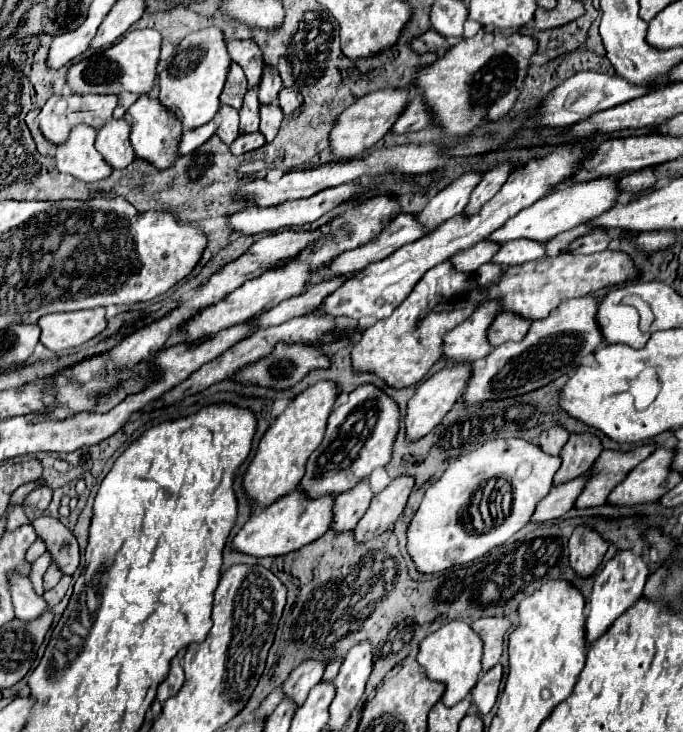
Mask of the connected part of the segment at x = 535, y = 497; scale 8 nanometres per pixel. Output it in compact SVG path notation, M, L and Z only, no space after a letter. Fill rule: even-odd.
M498 438L498 440L486 442L484 446L480 446L474 452L468 452L468 454L460 456L458 460L454 460L450 464L450 468L442 474L442 478L426 490L426 494L420 502L420 508L410 522L408 552L416 564L416 568L420 572L428 574L428 572L446 570L446 568L456 566L456 564L472 562L472 560L484 556L488 550L492 550L492 548L504 544L508 538L512 538L520 528L524 528L530 522L532 514L534 514L534 518L532 518L534 522L544 522L544 520L564 516L574 506L576 498L582 494L586 482L592 476L592 470L584 472L582 476L578 476L574 480L568 480L568 482L552 488L554 474L558 472L560 466L562 466L560 456L550 456L538 444L532 444L532 442L522 440L522 438L506 438L506 440Z

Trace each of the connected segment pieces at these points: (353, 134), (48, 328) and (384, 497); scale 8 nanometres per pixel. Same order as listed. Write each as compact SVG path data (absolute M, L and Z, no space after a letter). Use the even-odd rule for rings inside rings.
M386 88L372 94L362 96L352 106L348 106L334 122L330 130L330 148L332 148L332 160L350 160L362 154L364 150L372 148L394 124L394 118L398 118L398 112L402 112L402 106L406 106L408 88Z
M104 308L46 314L38 320L42 330L40 342L54 354L64 354L72 348L80 348L106 328L104 314Z
M398 476L382 492L378 492L372 498L370 508L354 528L356 538L360 542L366 542L388 530L402 514L408 496L412 494L412 488L414 488L412 476Z

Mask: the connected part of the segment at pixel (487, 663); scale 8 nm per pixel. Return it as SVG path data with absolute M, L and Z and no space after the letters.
M480 618L472 624L472 630L484 642L482 672L486 672L498 664L500 654L502 654L502 638L508 628L510 628L510 620L506 620L506 618Z

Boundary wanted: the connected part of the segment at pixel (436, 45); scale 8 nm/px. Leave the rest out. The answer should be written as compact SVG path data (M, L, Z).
M426 30L424 34L412 38L412 48L416 52L430 52L430 50L434 50L434 52L442 54L448 46L450 46L448 40L442 38L436 30Z

